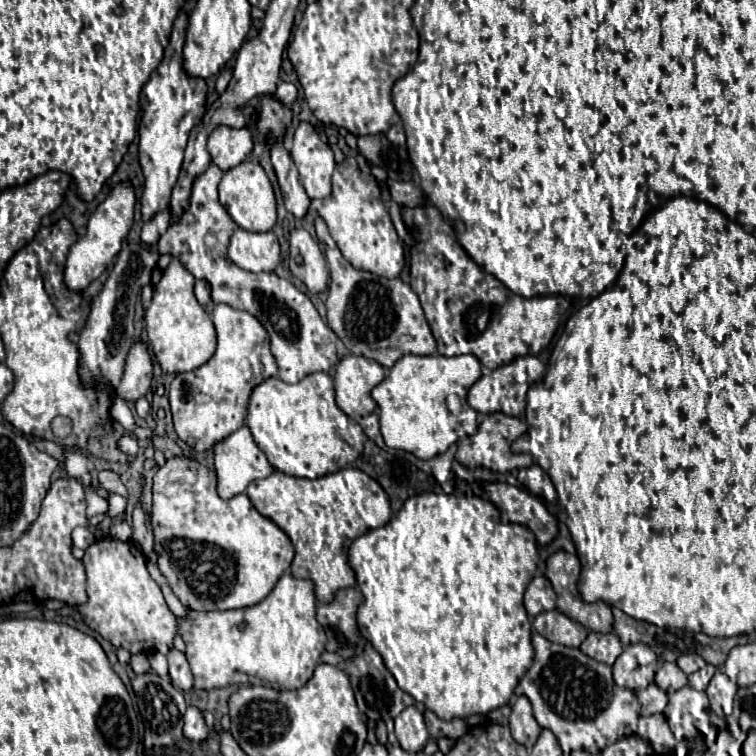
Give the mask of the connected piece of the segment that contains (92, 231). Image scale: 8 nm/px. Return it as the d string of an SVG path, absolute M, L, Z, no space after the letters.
M119 182L119 184L111 186L105 202L101 202L97 206L97 210L91 214L89 224L87 224L87 234L83 238L79 238L69 250L67 268L65 268L65 282L71 290L83 292L115 260L115 256L119 254L119 250L123 246L125 236L131 230L133 214L135 214L135 188L133 188L133 184Z

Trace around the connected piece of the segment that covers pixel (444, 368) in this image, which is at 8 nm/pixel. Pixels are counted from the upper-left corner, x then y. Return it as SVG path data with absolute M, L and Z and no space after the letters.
M407 354L395 362L387 378L377 384L371 392L373 400L379 406L381 434L389 448L399 448L415 454L421 460L429 460L437 454L443 454L451 444L455 444L465 434L477 432L477 412L463 404L463 410L457 416L451 416L445 406L447 394L459 394L463 400L481 376L481 362L471 354L461 356L417 356Z

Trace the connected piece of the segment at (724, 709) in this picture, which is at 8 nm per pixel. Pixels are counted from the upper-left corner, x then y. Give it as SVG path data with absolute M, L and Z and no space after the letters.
M715 672L709 686L705 690L711 702L711 710L717 716L727 716L733 712L734 698L737 694L737 684L733 684L723 672Z

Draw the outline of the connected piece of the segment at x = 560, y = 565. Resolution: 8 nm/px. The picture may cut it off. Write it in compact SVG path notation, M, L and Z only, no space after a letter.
M555 552L549 560L547 560L547 572L545 576L551 580L555 592L557 592L557 610L563 612L565 616L569 616L571 620L583 624L587 630L593 632L601 632L601 634L609 634L613 632L613 614L611 614L611 606L605 602L595 602L595 604L587 604L581 594L577 592L577 580L581 574L581 564L579 558L569 554L569 552Z

